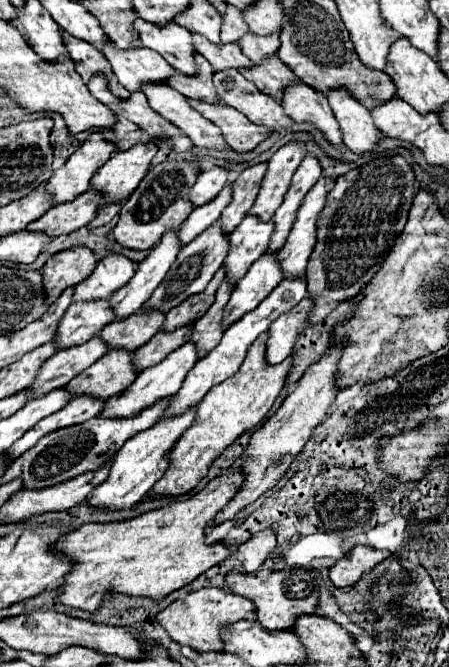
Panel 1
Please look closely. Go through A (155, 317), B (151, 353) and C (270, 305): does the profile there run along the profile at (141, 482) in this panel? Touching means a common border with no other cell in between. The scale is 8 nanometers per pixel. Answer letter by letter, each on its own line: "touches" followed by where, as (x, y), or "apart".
A: apart
B: apart
C: touches (178, 415)

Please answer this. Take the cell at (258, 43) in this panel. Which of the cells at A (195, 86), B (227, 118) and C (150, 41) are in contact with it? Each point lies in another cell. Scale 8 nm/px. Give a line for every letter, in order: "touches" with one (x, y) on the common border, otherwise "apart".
A: apart
B: apart
C: apart

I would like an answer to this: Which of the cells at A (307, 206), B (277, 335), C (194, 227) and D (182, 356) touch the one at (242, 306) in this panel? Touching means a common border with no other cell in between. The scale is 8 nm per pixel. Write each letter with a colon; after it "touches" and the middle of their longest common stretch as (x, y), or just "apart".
A: touches (279, 265)
B: apart
C: apart
D: apart

